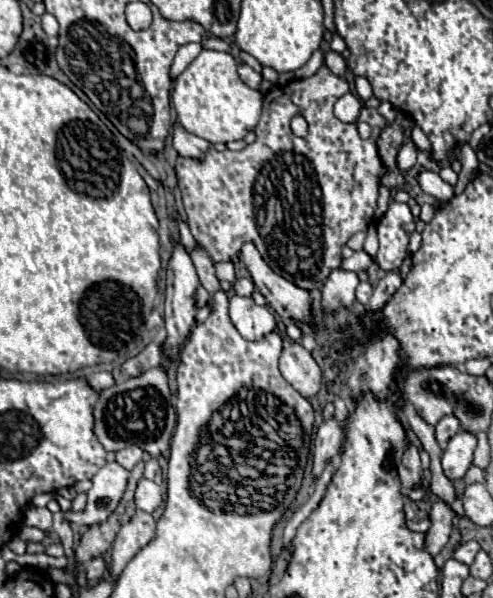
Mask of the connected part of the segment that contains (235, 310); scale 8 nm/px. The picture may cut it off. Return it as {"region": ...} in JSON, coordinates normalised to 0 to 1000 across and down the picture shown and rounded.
{"region":[[[467,497],[467,533],[499,570],[523,570],[560,550],[556,527],[507,497]]]}

